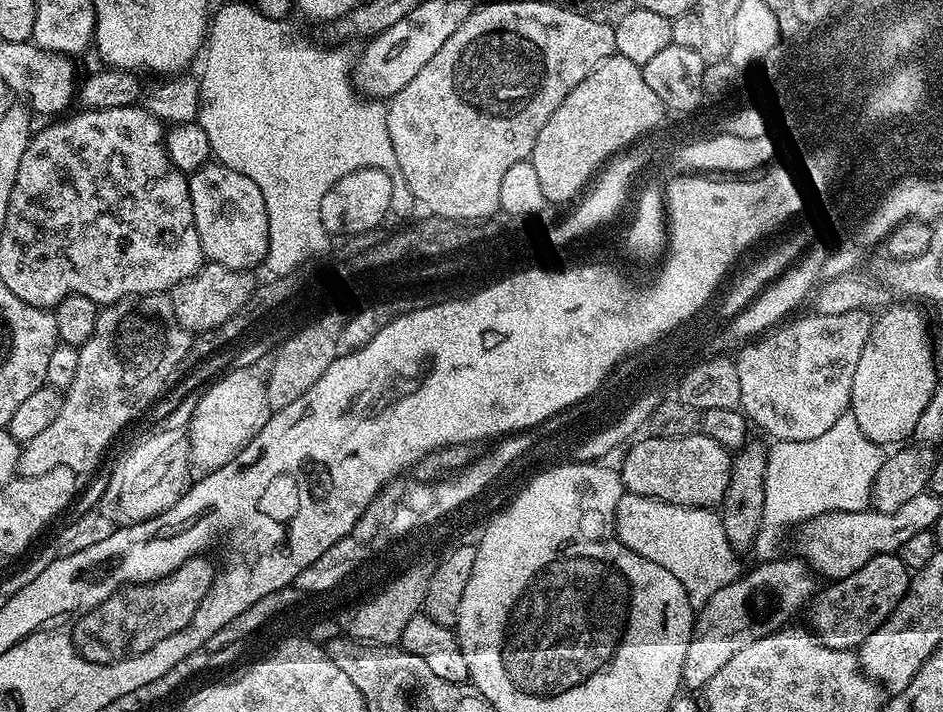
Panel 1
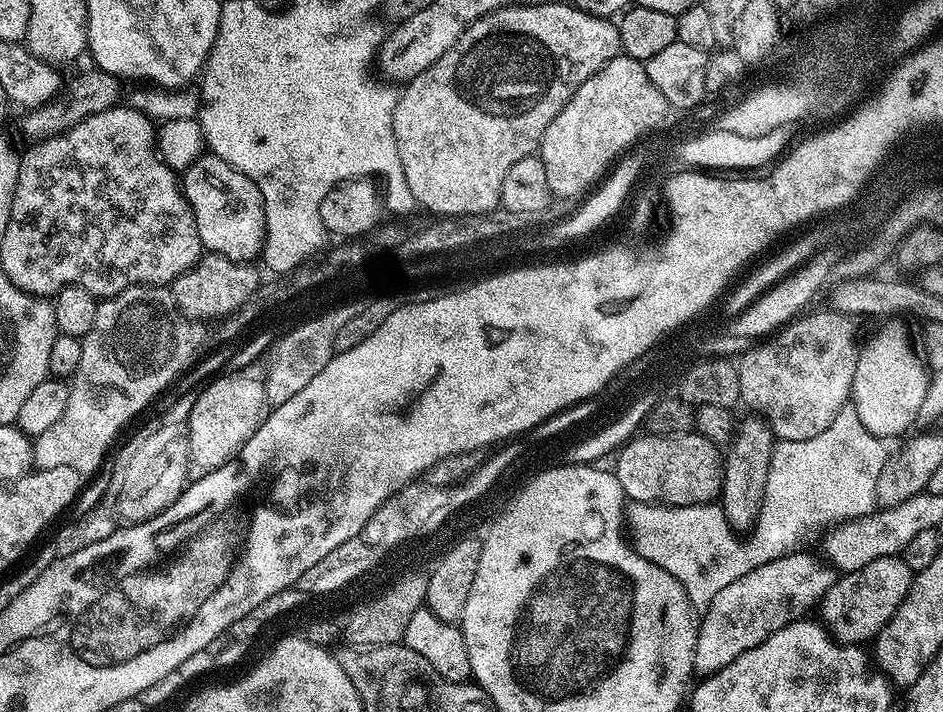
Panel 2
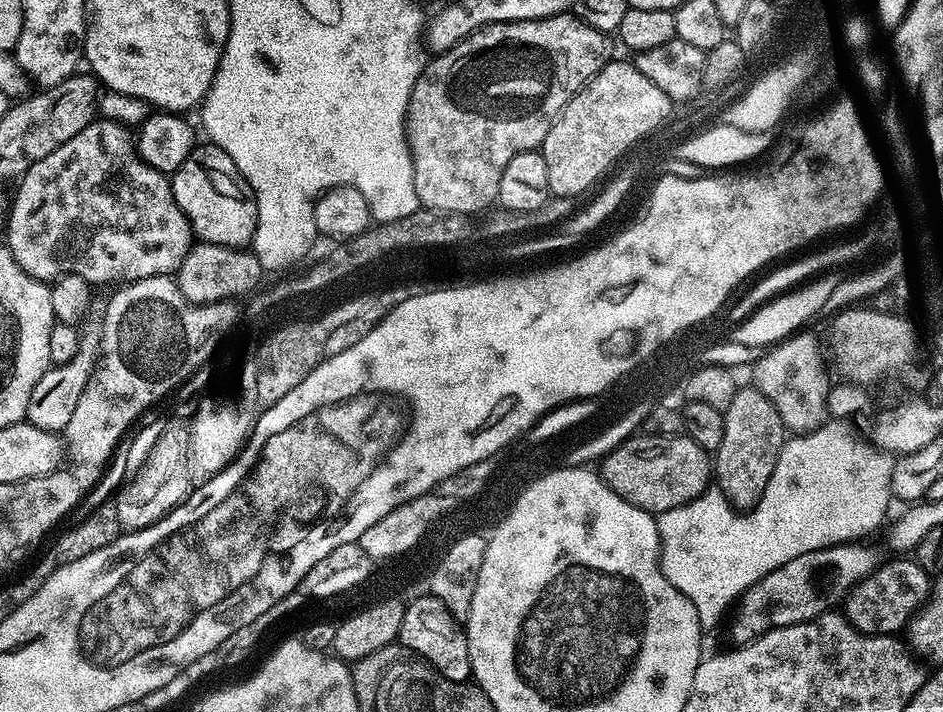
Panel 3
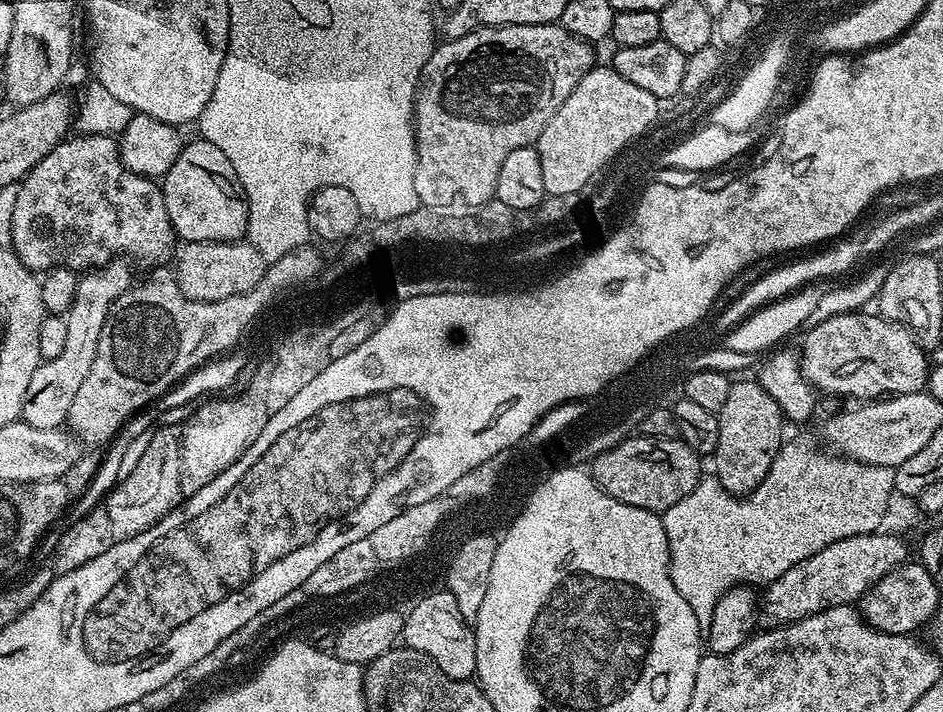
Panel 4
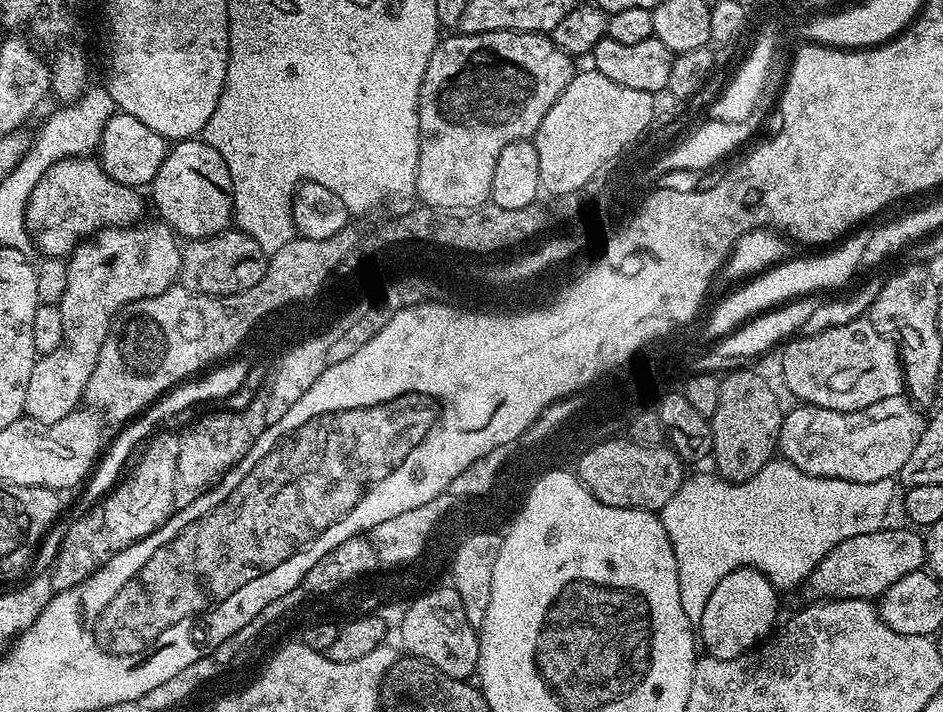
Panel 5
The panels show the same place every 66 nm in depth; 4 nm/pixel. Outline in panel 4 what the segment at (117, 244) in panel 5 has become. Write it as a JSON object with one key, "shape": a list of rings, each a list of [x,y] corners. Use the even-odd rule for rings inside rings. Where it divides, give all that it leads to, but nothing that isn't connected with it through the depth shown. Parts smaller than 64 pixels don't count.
{"shape":[[[116,258],[101,267],[85,271],[77,279],[75,301],[66,313],[66,350],[58,354],[58,358],[44,360],[36,367],[30,386],[26,386],[23,423],[35,428],[59,429],[67,421],[70,406],[74,406],[74,397],[82,386],[82,378],[90,374],[90,362],[94,362],[102,326],[108,320],[112,304],[127,288],[133,287],[134,279],[127,266],[123,259]]]}

